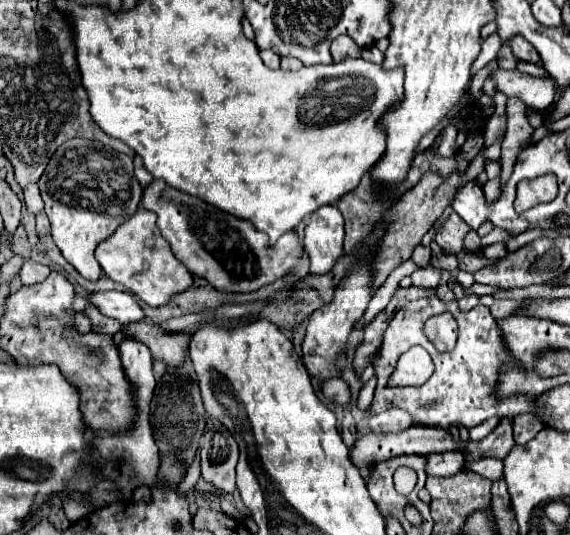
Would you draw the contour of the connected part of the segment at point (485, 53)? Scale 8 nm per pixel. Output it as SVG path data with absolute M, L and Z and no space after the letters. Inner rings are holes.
M493 33L491 37L487 37L487 39L483 41L483 47L481 47L479 57L477 57L477 59L475 59L475 63L473 63L473 73L475 73L475 71L479 71L481 67L485 67L491 59L495 59L495 55L497 55L499 47L501 47L501 39L499 39L499 35L497 35L497 33Z

